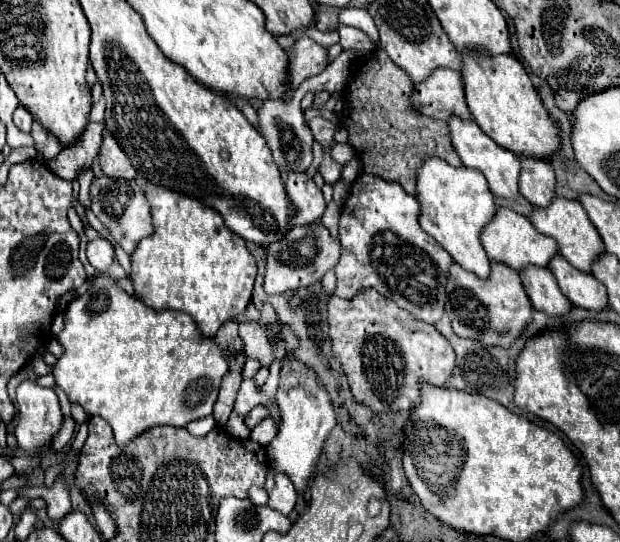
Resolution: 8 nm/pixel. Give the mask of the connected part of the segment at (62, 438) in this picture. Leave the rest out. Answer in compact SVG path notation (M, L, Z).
M64 416L63 426L50 446L51 451L59 452L70 442L74 435L75 425L72 417Z

